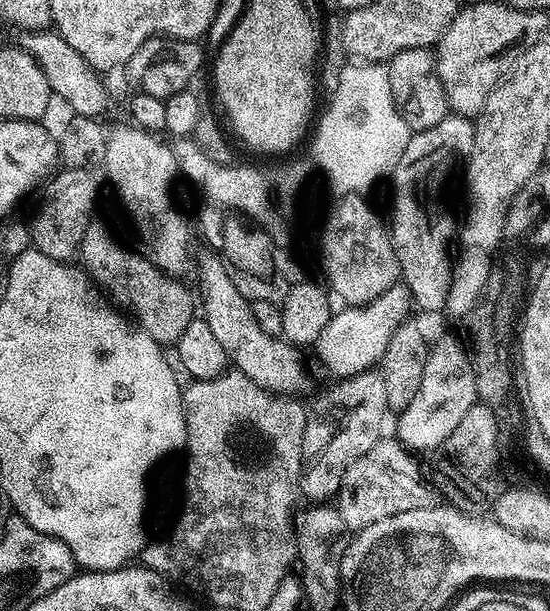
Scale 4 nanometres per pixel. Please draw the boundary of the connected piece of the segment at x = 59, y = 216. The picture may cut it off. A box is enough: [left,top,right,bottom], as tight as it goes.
[29,168,98,262]

